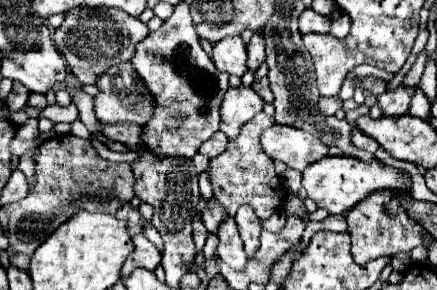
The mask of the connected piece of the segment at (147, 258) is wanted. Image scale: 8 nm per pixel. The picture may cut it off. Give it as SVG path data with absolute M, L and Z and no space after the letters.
M144 234L132 236L132 242L134 242L134 252L126 258L122 274L128 274L128 270L134 270L136 266L146 268L146 270L154 270L162 258L160 250Z

